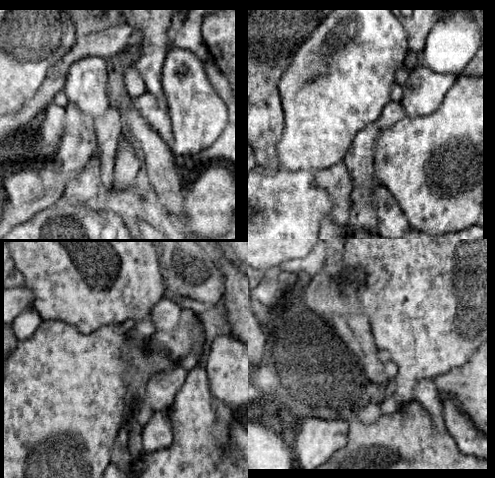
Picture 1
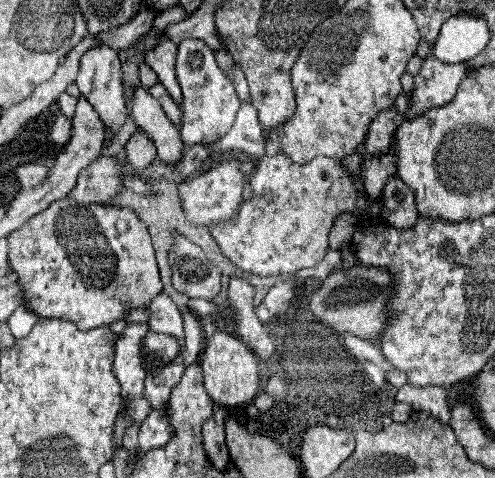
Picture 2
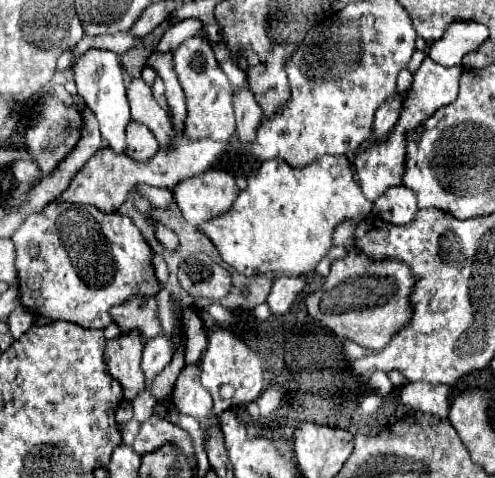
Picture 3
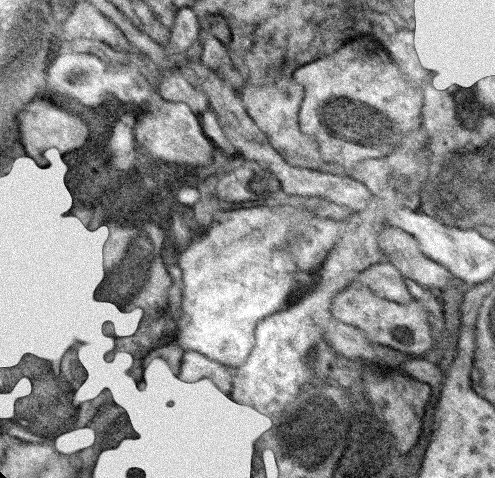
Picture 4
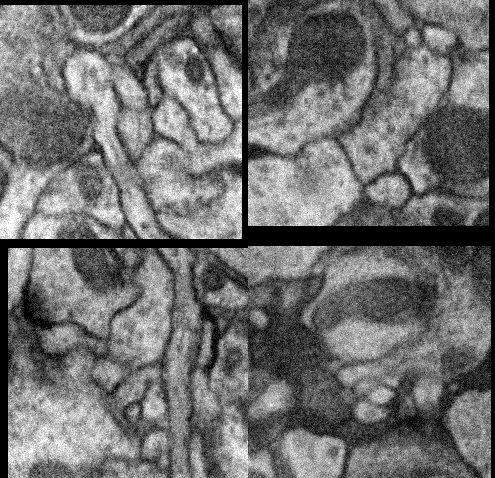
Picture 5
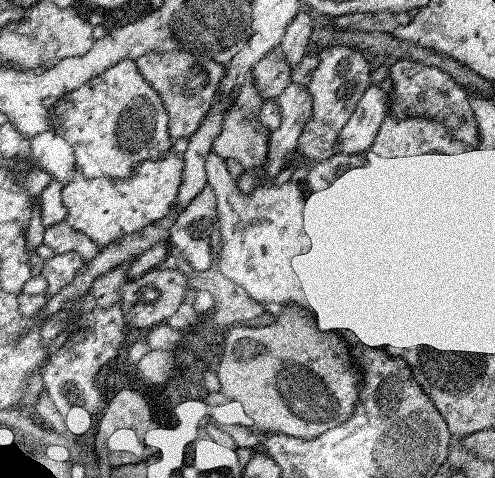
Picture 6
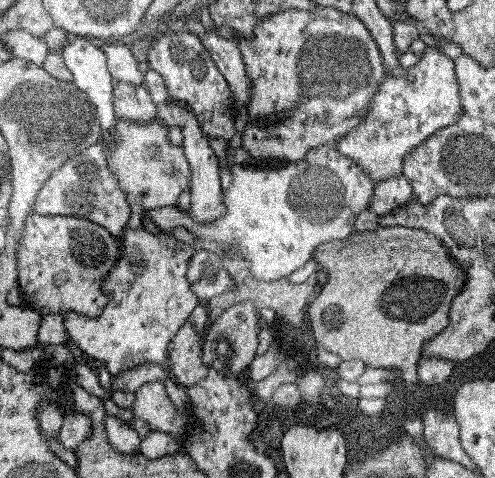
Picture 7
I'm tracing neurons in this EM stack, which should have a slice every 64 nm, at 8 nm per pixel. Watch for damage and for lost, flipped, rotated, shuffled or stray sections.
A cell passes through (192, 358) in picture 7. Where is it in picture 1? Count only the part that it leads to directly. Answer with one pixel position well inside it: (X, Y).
(197, 474)

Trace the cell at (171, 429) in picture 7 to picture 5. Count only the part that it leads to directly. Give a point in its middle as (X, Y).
(154, 409)

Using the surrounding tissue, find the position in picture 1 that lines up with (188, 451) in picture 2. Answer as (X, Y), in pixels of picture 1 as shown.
(192, 453)

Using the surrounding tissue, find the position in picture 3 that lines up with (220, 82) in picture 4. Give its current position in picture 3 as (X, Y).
(161, 373)

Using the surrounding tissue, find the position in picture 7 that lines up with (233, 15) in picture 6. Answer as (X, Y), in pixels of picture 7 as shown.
(68, 104)

